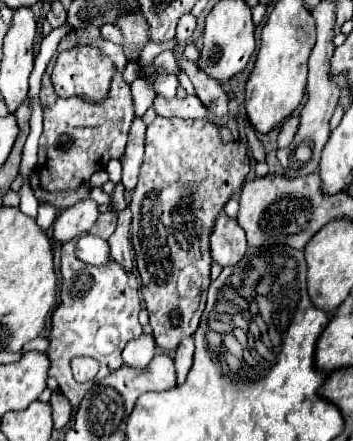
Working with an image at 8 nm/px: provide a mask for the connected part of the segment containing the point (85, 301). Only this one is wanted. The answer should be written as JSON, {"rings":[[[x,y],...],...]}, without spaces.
{"rings":[[[81,236],[63,244],[61,254],[61,304],[51,318],[51,334],[47,356],[51,358],[49,374],[59,382],[59,390],[69,398],[73,408],[79,406],[85,392],[93,382],[79,384],[71,374],[71,360],[75,356],[91,356],[101,368],[95,380],[111,374],[123,366],[121,352],[131,338],[141,336],[141,324],[137,314],[141,310],[141,284],[134,274],[127,273],[115,260],[109,260],[105,266],[85,264],[75,256],[75,246]]]}

